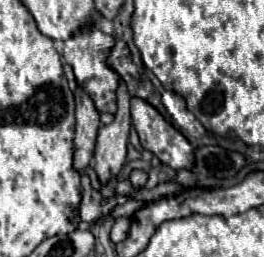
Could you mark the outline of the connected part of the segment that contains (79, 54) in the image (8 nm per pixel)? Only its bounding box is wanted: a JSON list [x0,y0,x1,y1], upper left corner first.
[62,26,120,114]

